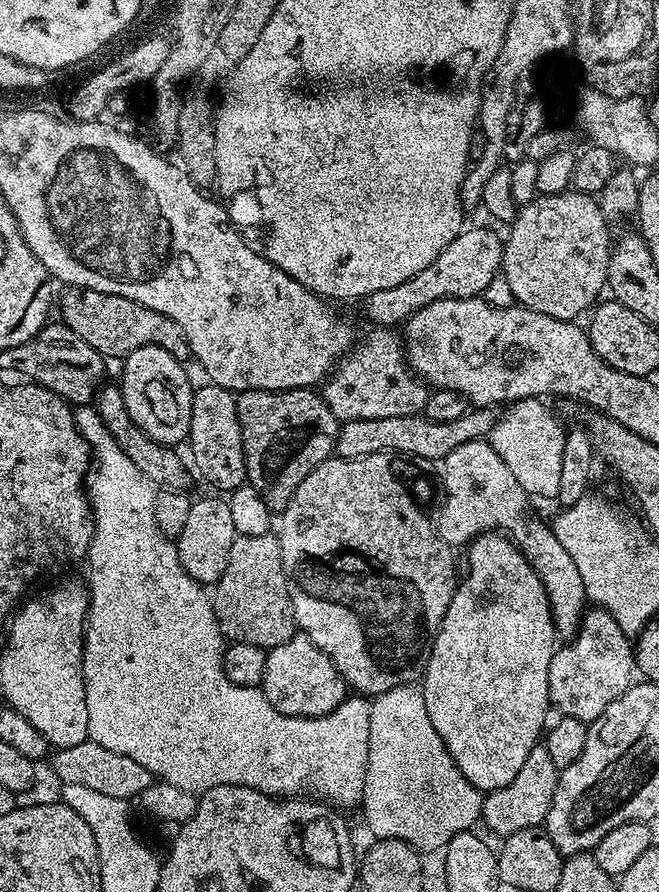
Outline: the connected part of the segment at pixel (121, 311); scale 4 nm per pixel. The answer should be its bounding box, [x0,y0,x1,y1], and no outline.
[58,286,189,362]

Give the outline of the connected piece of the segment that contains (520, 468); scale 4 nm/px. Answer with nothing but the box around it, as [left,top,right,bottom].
[488,397,565,499]

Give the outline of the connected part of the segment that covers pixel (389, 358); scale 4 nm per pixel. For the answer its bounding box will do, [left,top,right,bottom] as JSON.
[322,326,429,420]

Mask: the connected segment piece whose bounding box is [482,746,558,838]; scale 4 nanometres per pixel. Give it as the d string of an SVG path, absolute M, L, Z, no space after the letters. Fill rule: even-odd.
M538 746L530 750L525 765L518 772L518 778L514 778L510 786L502 786L484 796L482 824L485 824L490 831L497 832L497 837L500 838L514 834L518 830L541 827L548 818L557 775L554 758L550 758L547 747Z

